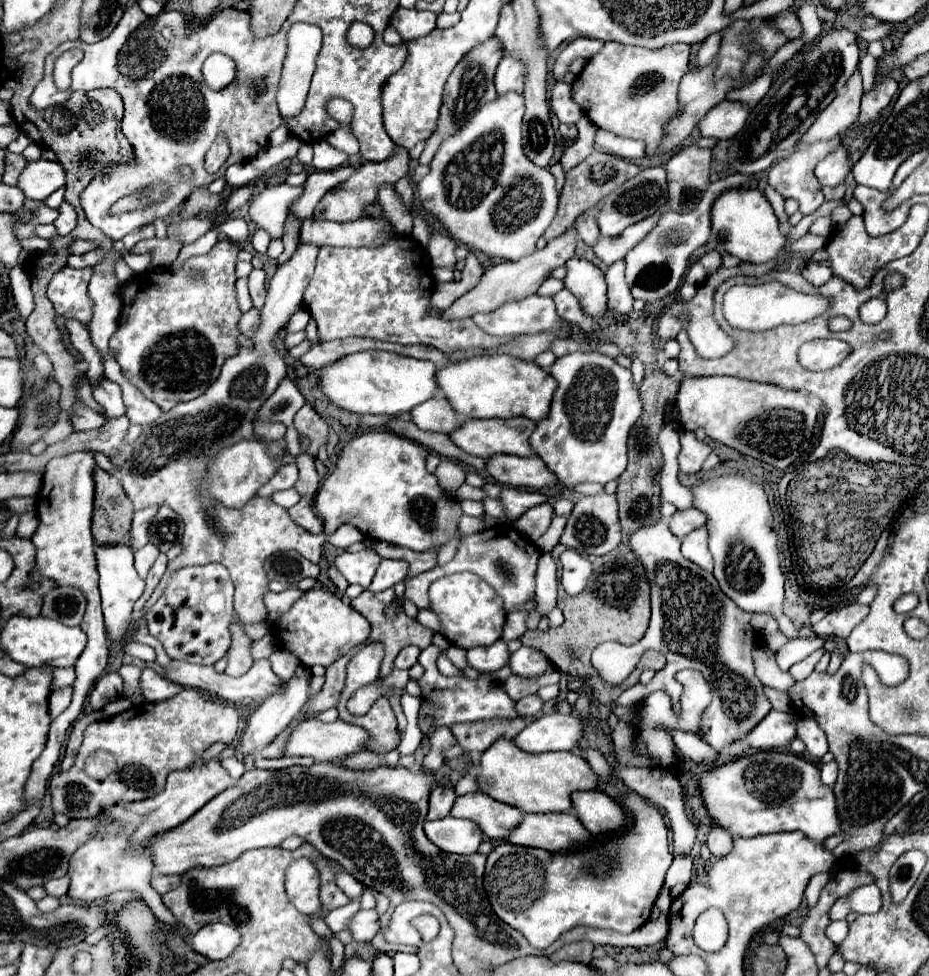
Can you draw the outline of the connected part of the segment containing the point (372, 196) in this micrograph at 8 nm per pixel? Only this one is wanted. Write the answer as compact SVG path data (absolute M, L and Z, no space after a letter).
M396 147L396 153L384 161L378 161L378 163L362 163L360 169L344 183L340 183L338 187L330 189L316 205L314 209L314 217L316 219L324 219L324 221L356 221L362 217L362 209L364 205L376 201L376 191L382 183L396 183L400 177L408 175L408 151L406 149L400 149Z

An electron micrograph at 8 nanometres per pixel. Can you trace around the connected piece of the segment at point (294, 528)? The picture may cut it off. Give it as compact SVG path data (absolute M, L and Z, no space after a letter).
M300 243L296 253L276 269L274 277L270 279L266 305L262 307L262 323L252 337L256 347L240 349L236 357L230 357L224 363L220 377L208 387L204 395L186 403L178 403L170 411L162 413L158 421L144 425L142 435L134 443L130 461L124 463L116 473L128 499L134 505L134 511L154 505L168 505L182 517L186 527L184 537L188 539L180 541L182 551L174 561L168 563L168 573L188 565L204 565L212 561L222 563L234 581L234 611L244 623L260 623L268 617L268 609L264 605L268 579L262 569L266 557L276 551L296 549L306 559L318 563L326 535L308 533L288 517L287 509L274 501L252 499L248 505L244 505L244 509L224 509L224 505L208 501L204 493L196 497L192 477L196 477L196 473L204 473L204 465L208 465L208 461L212 461L212 457L216 457L222 447L234 445L234 441L242 439L264 441L254 433L254 419L260 411L260 405L264 405L264 401L276 391L276 385L280 385L286 375L286 363L274 351L272 341L278 329L284 327L288 319L302 307L302 295L308 281L312 279L318 251L320 247L316 245Z

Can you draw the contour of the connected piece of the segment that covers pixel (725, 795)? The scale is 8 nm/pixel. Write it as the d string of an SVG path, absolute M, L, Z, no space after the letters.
M654 691L638 709L646 721L642 727L636 729L638 745L646 749L666 769L680 769L682 773L692 775L700 783L710 817L730 835L756 837L764 833L802 831L812 841L824 843L828 837L838 835L842 831L832 787L824 785L820 781L818 767L804 761L802 757L794 757L778 751L760 751L756 755L744 757L728 765L720 765L716 769L704 769L698 763L682 757L682 753L674 749L674 741L670 739L668 733L646 733L646 727L654 727L654 725L666 725L678 729L682 727L680 715L672 711L668 693Z

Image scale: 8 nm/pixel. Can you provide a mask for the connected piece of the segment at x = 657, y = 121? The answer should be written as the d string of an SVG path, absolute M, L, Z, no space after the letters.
M610 41L604 43L602 51L594 55L576 77L572 83L572 95L596 127L620 137L644 141L646 157L654 157L664 139L664 127L672 117L682 113L678 87L688 73L688 67L690 45L676 43L660 49L644 49Z

